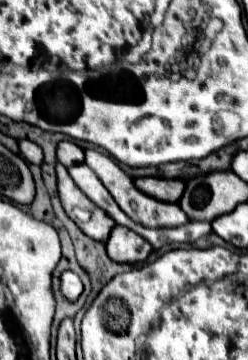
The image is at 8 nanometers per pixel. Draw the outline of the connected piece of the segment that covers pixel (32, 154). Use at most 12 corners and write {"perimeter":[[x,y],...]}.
{"perimeter":[[19,140],[19,152],[27,162],[41,164],[43,152],[35,142]]}

